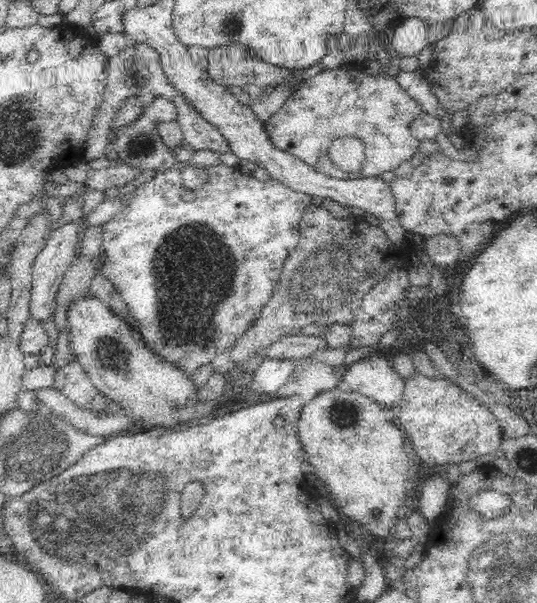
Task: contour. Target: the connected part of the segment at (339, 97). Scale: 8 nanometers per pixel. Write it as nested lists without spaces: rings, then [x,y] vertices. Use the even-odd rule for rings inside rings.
[[[346,68],[322,69],[316,76],[308,78],[300,84],[296,92],[292,93],[286,102],[266,120],[266,133],[276,148],[290,153],[314,170],[342,180],[354,180],[366,176],[380,176],[383,172],[393,171],[404,160],[411,160],[418,152],[420,141],[412,137],[410,124],[423,113],[422,107],[406,94],[404,88],[398,84],[395,77],[386,73],[368,74],[360,72],[354,74]],[[354,137],[365,144],[365,161],[360,171],[346,172],[339,169],[331,160],[329,148],[336,138]]]

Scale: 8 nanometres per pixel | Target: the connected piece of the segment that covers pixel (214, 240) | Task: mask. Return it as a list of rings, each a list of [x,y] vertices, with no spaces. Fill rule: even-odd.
[[[190,160],[185,163],[176,161],[172,168],[157,172],[150,182],[138,185],[133,190],[128,204],[110,222],[102,225],[102,264],[100,268],[119,293],[120,300],[126,303],[127,309],[131,312],[133,321],[129,326],[139,331],[145,344],[159,356],[160,360],[167,360],[176,368],[185,370],[186,374],[191,377],[198,368],[211,364],[218,354],[233,347],[244,332],[254,324],[260,310],[270,300],[274,294],[274,288],[279,284],[285,260],[299,243],[301,220],[310,203],[311,196],[292,190],[279,180],[270,179],[262,182],[251,174],[242,173],[238,166],[230,167],[220,163],[202,169],[190,165]],[[181,190],[192,190],[195,192],[195,199],[184,201],[180,197]]]

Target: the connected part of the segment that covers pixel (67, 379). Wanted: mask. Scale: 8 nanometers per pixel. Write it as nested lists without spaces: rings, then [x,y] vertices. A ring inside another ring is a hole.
[[[76,358],[66,366],[56,369],[53,387],[78,406],[101,415],[112,404],[112,399],[104,397],[92,385],[88,373]]]

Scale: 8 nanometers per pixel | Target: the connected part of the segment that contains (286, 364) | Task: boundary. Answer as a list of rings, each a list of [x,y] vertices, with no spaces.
[[[266,359],[253,372],[252,382],[248,384],[250,392],[273,395],[290,381],[290,375],[296,368],[293,360]]]

